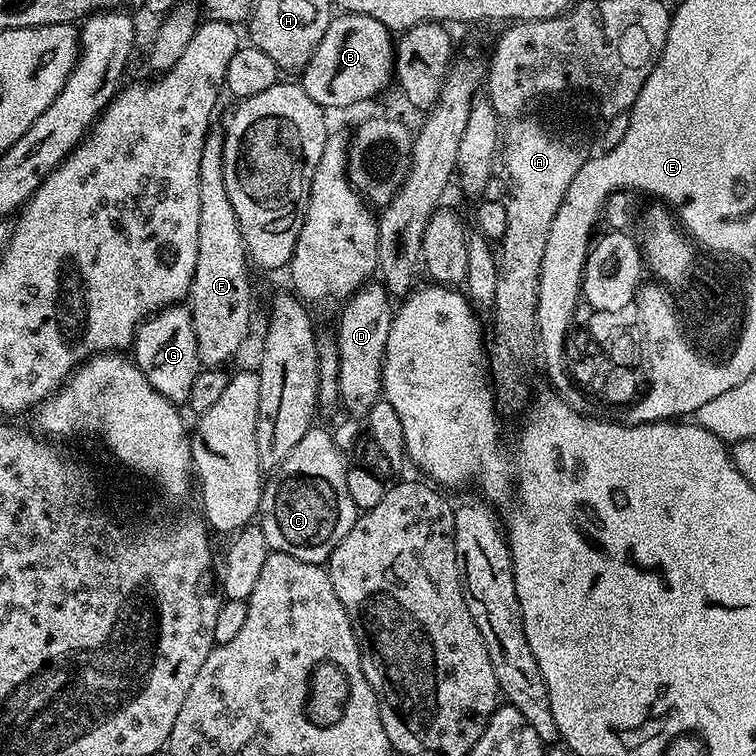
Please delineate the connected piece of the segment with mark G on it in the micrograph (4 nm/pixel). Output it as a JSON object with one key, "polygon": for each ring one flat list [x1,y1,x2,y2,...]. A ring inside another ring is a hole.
{"polygon":[[187,303,170,304,152,313,137,326,134,359,150,386,154,386,154,390,158,390,162,398,177,406,187,405,190,390,196,385,196,379,202,370,198,358,198,342,194,338,192,309]]}

